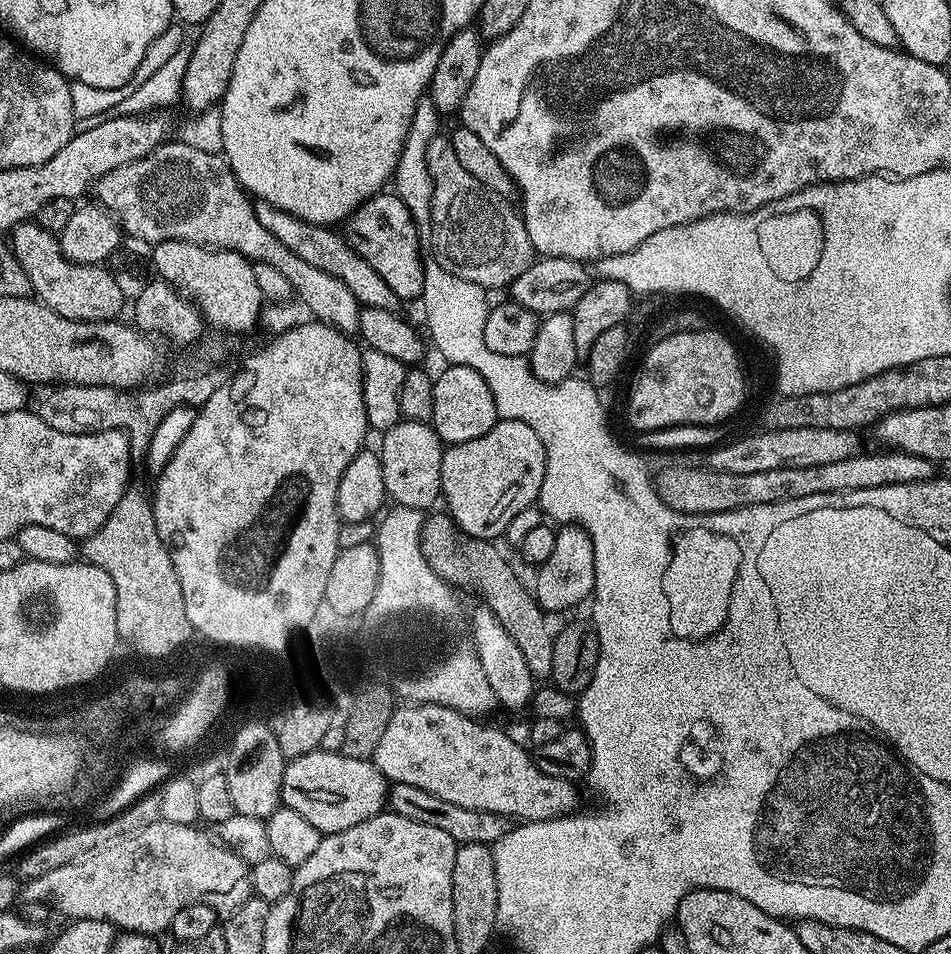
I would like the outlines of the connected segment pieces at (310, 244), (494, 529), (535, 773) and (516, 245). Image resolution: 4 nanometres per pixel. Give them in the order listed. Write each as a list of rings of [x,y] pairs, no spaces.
[[[256,200],[254,207],[258,222],[262,222],[262,226],[266,226],[266,230],[270,230],[270,234],[274,234],[274,238],[278,238],[282,246],[298,254],[298,258],[310,262],[310,266],[318,266],[318,270],[326,270],[326,274],[334,274],[338,282],[346,282],[346,286],[350,286],[350,294],[354,294],[356,301],[363,307],[385,308],[391,312],[401,307],[402,301],[396,297],[394,290],[390,290],[390,286],[382,282],[382,274],[378,274],[378,270],[374,270],[374,266],[370,266],[366,258],[359,256],[339,231],[322,224],[306,222],[265,200]]]
[[[497,419],[496,425],[490,430],[486,430],[486,434],[482,434],[482,438],[470,438],[470,442],[462,442],[454,444],[444,449],[444,457],[442,458],[442,474],[440,475],[440,490],[442,493],[443,503],[448,503],[446,507],[447,515],[452,517],[456,523],[456,527],[460,529],[465,537],[473,540],[495,541],[495,536],[503,537],[507,533],[510,522],[514,518],[514,514],[518,514],[522,510],[533,507],[540,499],[540,491],[542,490],[542,478],[546,474],[546,450],[542,446],[542,438],[538,438],[538,434],[534,434],[534,430],[530,430],[530,426],[521,420],[501,420]]]
[[[419,702],[409,703],[409,708],[397,707],[392,713],[390,722],[386,725],[386,730],[382,734],[381,740],[378,742],[378,750],[374,750],[374,754],[370,757],[376,769],[383,774],[392,784],[405,784],[406,786],[418,786],[422,790],[426,790],[430,794],[438,794],[438,798],[443,798],[445,802],[454,802],[454,806],[466,806],[466,810],[490,810],[490,814],[502,814],[503,816],[511,816],[516,822],[531,822],[534,820],[553,820],[559,816],[571,816],[577,811],[580,796],[576,793],[577,785],[570,780],[562,778],[550,778],[550,774],[542,774],[542,770],[538,770],[535,759],[530,755],[529,749],[523,743],[519,744],[516,740],[511,740],[506,733],[500,728],[491,728],[488,724],[479,724],[479,719],[473,718],[471,715],[459,712],[453,708],[446,706],[438,706],[437,704],[421,704]]]
[[[447,135],[436,136],[426,150],[426,166],[430,170],[430,178],[434,186],[432,195],[432,252],[434,263],[442,266],[450,274],[458,278],[466,278],[470,282],[480,284],[485,290],[492,288],[507,289],[534,262],[534,249],[528,231],[524,225],[524,217],[515,207],[511,208],[504,198],[493,198],[481,188],[478,178],[465,170],[454,154],[454,146]]]

